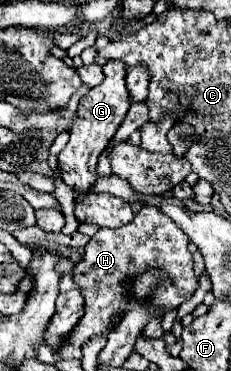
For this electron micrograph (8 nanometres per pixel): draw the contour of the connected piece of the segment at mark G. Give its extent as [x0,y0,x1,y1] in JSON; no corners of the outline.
[57,60,131,192]

